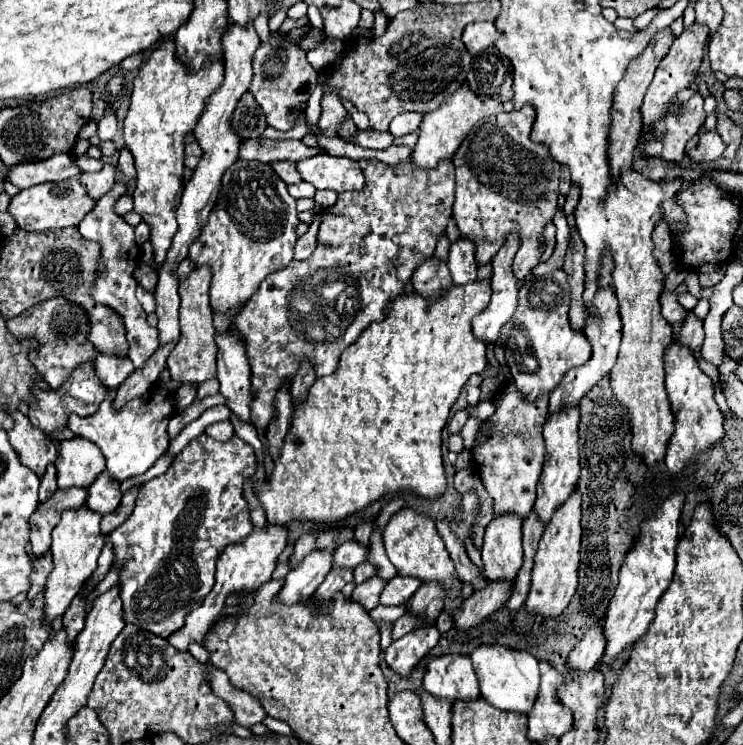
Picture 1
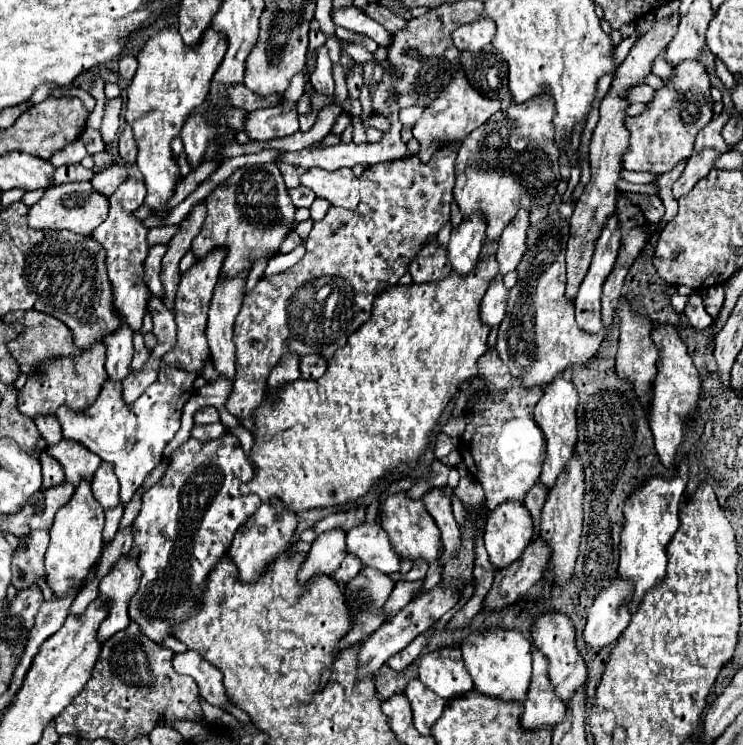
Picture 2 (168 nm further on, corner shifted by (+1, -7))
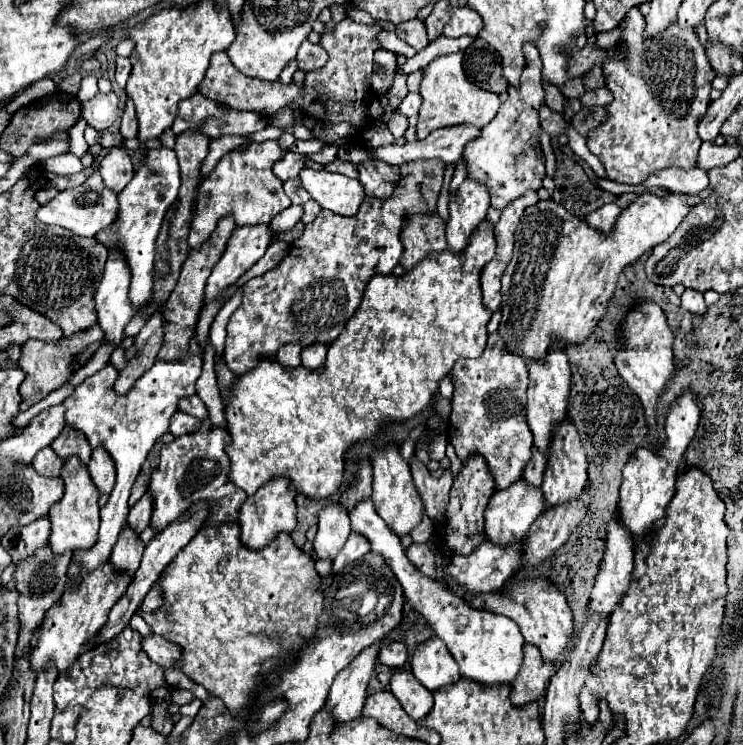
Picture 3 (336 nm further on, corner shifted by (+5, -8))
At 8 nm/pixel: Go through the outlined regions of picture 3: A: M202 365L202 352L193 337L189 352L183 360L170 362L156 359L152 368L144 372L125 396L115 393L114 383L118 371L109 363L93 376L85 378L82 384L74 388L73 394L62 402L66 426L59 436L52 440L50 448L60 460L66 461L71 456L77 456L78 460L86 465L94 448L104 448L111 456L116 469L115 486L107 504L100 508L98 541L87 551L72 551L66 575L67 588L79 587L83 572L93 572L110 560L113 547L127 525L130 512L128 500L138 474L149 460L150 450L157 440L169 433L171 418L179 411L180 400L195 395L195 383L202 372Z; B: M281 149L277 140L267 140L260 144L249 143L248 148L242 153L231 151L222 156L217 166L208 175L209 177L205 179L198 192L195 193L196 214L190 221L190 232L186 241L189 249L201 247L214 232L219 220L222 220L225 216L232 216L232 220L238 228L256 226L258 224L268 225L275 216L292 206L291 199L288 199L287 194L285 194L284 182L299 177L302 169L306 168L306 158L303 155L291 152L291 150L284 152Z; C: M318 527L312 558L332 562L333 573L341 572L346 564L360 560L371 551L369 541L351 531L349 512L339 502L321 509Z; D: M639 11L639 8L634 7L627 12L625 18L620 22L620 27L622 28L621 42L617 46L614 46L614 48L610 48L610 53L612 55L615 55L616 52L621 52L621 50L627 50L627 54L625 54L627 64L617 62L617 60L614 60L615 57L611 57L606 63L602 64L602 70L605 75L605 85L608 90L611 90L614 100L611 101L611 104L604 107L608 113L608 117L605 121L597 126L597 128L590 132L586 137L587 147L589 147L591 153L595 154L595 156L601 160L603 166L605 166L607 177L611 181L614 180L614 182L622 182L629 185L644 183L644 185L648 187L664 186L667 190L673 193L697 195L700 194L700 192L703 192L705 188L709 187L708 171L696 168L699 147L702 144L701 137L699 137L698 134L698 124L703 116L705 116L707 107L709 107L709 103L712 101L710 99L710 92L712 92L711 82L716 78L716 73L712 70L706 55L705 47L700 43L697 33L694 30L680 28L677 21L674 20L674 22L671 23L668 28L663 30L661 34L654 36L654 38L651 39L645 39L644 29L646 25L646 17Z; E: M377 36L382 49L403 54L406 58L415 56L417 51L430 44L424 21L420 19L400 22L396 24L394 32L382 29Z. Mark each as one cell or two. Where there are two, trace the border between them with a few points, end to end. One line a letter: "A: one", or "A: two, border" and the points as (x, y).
A: two, border (66, 425), (79, 431), (92, 449)
B: two, border (284, 152), (271, 168), (283, 182)
C: two, border (352, 531), (336, 554), (333, 562)
D: two, border (695, 168), (683, 169), (675, 166), (663, 168), (656, 171), (644, 183)
E: two, border (394, 32), (405, 41), (416, 51)

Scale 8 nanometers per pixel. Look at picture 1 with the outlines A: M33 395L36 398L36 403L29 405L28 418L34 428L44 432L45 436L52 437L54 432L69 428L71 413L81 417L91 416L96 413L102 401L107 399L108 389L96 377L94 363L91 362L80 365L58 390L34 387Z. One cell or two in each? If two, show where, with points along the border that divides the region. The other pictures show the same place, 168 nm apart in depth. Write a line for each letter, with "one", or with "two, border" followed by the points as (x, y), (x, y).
A: one

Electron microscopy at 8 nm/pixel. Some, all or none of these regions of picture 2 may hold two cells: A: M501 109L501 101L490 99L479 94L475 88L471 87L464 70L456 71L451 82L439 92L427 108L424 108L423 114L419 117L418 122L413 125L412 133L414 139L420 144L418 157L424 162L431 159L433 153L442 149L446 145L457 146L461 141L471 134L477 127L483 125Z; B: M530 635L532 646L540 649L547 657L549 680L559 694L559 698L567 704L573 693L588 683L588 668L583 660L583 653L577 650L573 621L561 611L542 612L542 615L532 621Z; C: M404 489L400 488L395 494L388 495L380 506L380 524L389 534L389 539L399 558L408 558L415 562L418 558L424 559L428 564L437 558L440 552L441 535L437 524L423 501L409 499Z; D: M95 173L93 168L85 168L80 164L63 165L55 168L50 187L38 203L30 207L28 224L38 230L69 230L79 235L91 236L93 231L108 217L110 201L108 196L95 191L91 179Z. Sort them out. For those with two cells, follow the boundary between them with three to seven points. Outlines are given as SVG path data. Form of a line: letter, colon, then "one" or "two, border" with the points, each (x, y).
A: one
B: one
C: one
D: two, border (89, 182), (69, 181), (50, 186)

